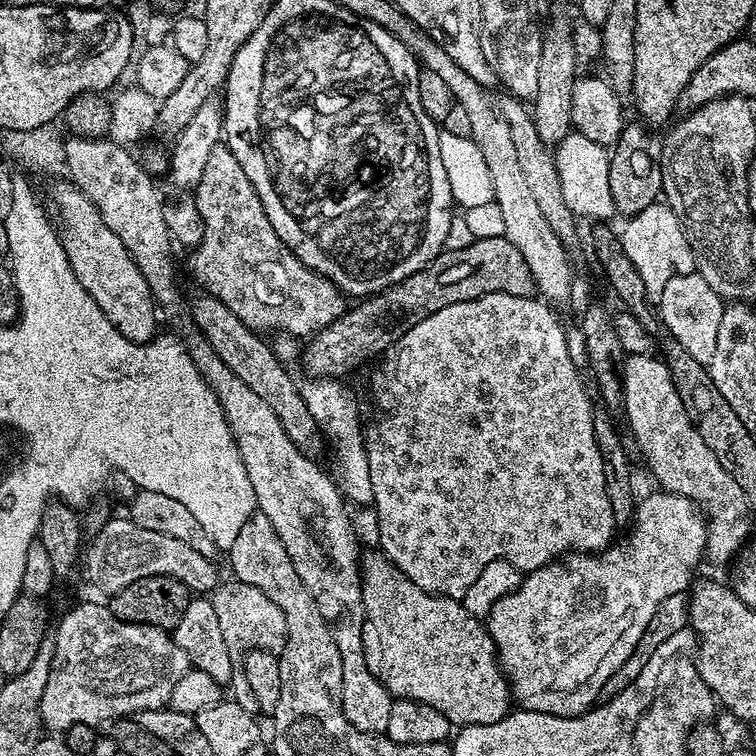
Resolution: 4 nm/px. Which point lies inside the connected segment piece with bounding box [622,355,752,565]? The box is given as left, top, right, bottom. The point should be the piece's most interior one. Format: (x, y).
(679, 460)

